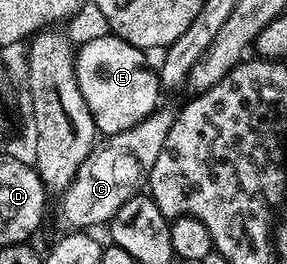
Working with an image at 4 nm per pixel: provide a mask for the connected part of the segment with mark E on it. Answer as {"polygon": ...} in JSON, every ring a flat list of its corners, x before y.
{"polygon":[[107,35,86,41,74,52,78,90,82,90,82,98,86,98,97,133,104,138,141,124,156,111,162,94,157,69,148,65,145,49,126,42,121,36]]}

